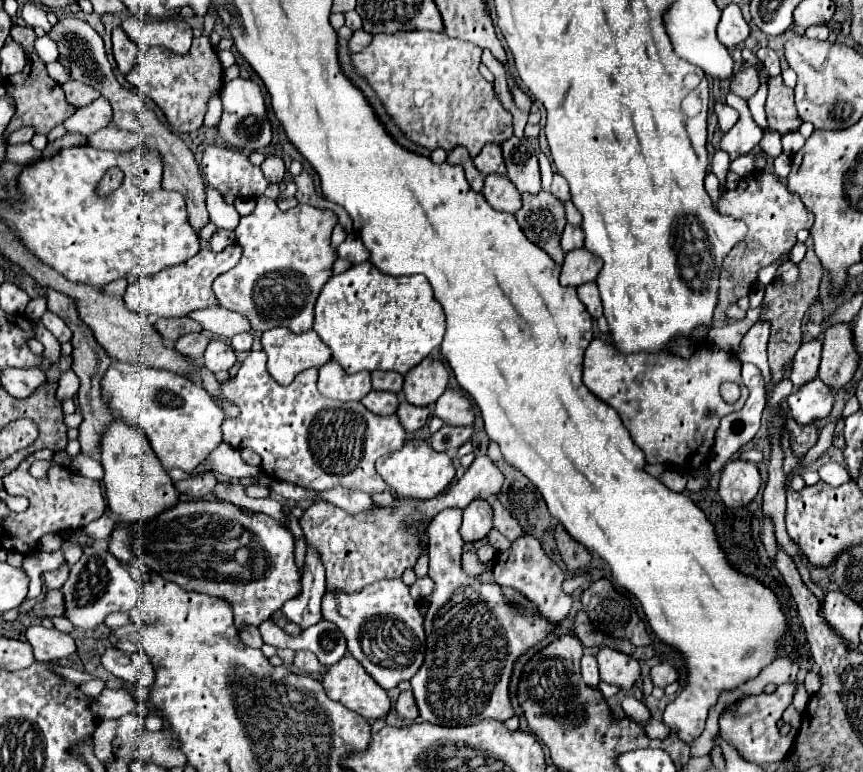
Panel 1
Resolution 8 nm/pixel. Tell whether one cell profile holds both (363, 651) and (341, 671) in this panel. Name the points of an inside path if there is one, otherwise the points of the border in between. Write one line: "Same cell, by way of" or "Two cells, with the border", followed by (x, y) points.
Two cells, with the border (347, 653), (350, 653), (358, 660), (362, 668), (387, 691)

